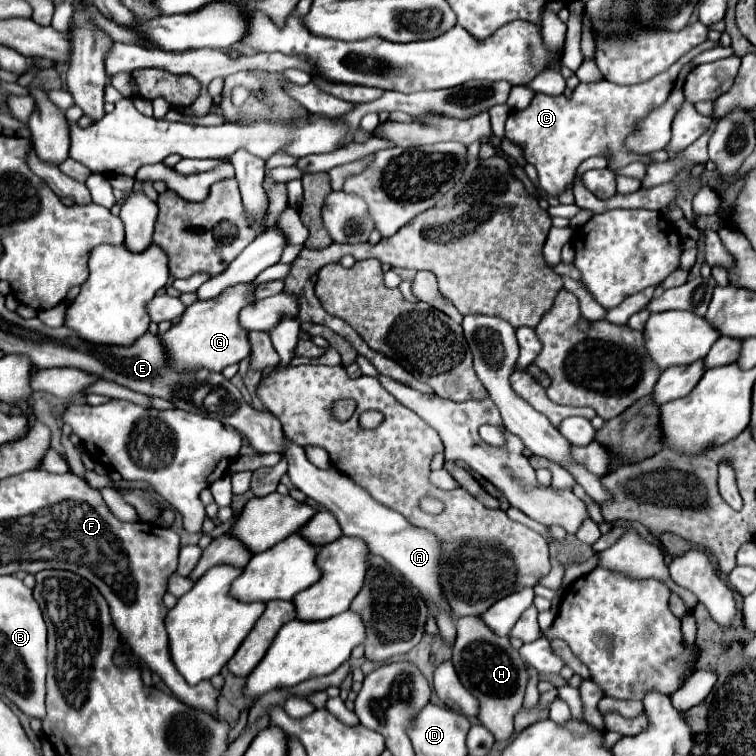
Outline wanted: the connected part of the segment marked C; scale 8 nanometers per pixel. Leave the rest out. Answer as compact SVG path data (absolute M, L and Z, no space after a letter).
M703 42L701 46L693 48L689 54L679 58L669 70L657 74L657 78L651 78L643 84L633 86L621 86L613 84L609 80L599 80L591 84L579 84L571 98L567 96L549 96L537 92L531 104L523 110L513 110L507 118L505 126L505 138L517 144L523 150L525 162L533 164L539 174L539 186L549 192L551 196L559 196L565 186L573 180L573 172L577 166L591 156L609 156L609 168L619 170L625 168L631 162L643 162L649 166L649 162L655 162L647 154L633 154L625 148L625 138L635 130L637 122L643 120L651 110L659 108L673 90L673 84L681 72L681 68L691 62L697 54L703 50L715 48L719 42Z

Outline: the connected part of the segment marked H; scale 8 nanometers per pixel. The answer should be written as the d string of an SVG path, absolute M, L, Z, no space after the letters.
M465 616L455 622L457 640L453 646L453 666L463 686L479 700L479 722L495 736L497 742L509 740L515 732L513 720L523 706L529 672L523 658L511 646L509 638L501 638L481 622L481 616Z

